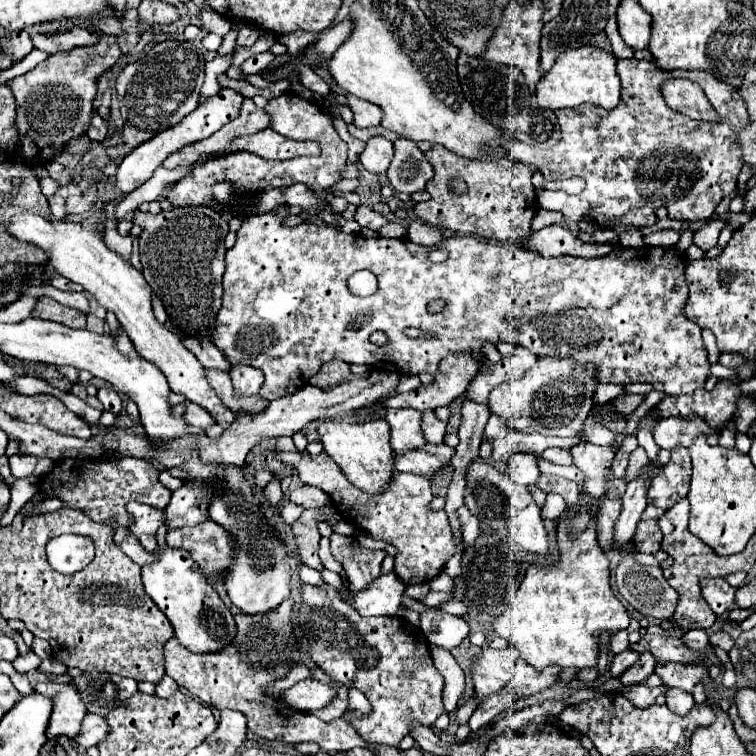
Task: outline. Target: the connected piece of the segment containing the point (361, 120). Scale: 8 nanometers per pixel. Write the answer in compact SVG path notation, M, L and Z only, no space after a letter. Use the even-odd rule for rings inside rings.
M346 96L348 98L348 104L354 112L354 124L358 128L370 128L370 126L378 126L380 120L382 120L382 110L380 106L372 104L372 102L366 102L366 100L360 100L356 96Z

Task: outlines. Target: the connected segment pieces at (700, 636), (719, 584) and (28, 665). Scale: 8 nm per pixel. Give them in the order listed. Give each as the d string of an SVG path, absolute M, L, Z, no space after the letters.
M694 628L682 636L682 644L692 652L702 652L702 650L706 650L706 646L710 642L708 642L708 634L702 628Z
M704 578L704 580L700 580L700 588L702 588L704 600L710 604L714 614L722 616L724 612L728 612L734 606L736 590L724 578L718 578L718 580Z
M31 651L28 654L19 655L12 664L17 672L24 674L30 670L37 669L40 662L40 658Z

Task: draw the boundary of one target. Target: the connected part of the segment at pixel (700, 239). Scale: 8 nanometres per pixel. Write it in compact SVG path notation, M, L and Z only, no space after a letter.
M710 220L710 222L706 222L702 228L698 228L698 230L694 232L692 242L694 242L698 248L702 248L704 252L708 252L710 248L716 246L718 236L720 236L720 232L722 232L724 226L728 226L724 220Z

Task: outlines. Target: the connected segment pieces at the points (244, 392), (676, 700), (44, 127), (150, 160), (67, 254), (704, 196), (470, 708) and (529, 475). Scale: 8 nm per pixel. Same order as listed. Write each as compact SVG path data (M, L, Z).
M234 366L230 376L236 396L258 396L258 390L264 382L264 374L252 366Z
M668 688L668 694L666 694L666 704L672 712L676 714L688 714L690 708L694 706L694 698L690 692L686 690L676 690L676 688Z
M104 34L94 46L52 54L30 72L6 82L16 98L18 150L14 162L46 166L72 138L86 134L92 118L92 100L98 92L98 80L118 62L120 54L118 38Z
M222 88L216 96L212 96L212 98L204 100L204 102L200 102L198 108L196 108L194 112L190 112L188 116L184 116L176 126L172 126L172 128L168 128L168 130L156 134L152 140L148 140L148 142L144 142L142 146L138 146L138 148L136 148L132 154L128 154L128 156L120 162L120 166L118 166L118 174L116 174L116 188L118 188L118 190L116 190L116 192L118 192L118 194L128 194L128 192L140 188L148 178L152 178L154 170L156 170L158 166L162 166L162 162L164 162L170 154L178 152L178 150L184 148L186 144L192 144L192 142L198 142L198 140L204 140L204 138L212 136L212 134L214 134L216 130L220 130L224 124L228 124L230 120L234 120L234 118L240 114L242 102L244 102L244 96L242 96L242 94L238 94L238 92L230 90L230 88Z
M28 210L14 216L14 220L8 224L8 230L18 240L36 244L42 250L46 250L50 254L50 264L58 274L62 274L64 278L76 284L82 284L84 290L92 292L106 310L112 310L120 326L128 332L130 340L134 342L138 354L160 368L172 392L182 394L186 396L186 400L208 410L214 422L222 428L228 428L234 422L234 412L228 410L228 406L224 406L224 402L220 402L216 392L208 386L196 356L190 354L190 350L180 342L176 334L166 330L166 326L154 318L152 304L150 304L152 288L148 286L144 276L132 264L124 262L118 254L106 248L104 232L96 230L96 226L88 222L82 222L82 224L74 224L66 220L48 222L40 214L34 214Z
M618 60L616 64L616 72L620 74L620 82L622 82L622 98L620 98L620 104L614 108L614 110L602 110L598 106L592 106L592 104L582 104L582 106L576 106L576 108L564 108L564 110L556 110L556 116L558 116L558 122L560 122L560 128L562 128L562 138L560 142L550 148L550 150L544 150L540 152L532 162L536 164L536 168L542 172L544 180L566 180L566 178L584 178L586 180L586 190L578 196L566 196L562 192L548 192L546 194L546 202L542 204L546 210L556 210L556 212L562 212L566 220L574 220L574 222L580 222L580 220L590 220L590 222L596 222L598 226L602 228L612 228L612 226L652 226L654 222L660 220L660 216L668 216L672 220L686 220L686 222L700 222L700 220L708 220L716 206L722 202L724 196L730 196L734 190L736 190L736 180L738 180L738 174L742 170L742 148L740 144L736 142L736 132L740 128L744 128L744 124L748 122L748 112L746 112L746 106L744 106L744 100L740 94L706 94L708 100L712 102L712 106L716 106L718 114L720 114L720 122L700 122L700 120L692 120L672 108L668 108L668 104L664 102L662 98L662 84L670 78L688 78L692 82L696 82L696 78L700 74L700 70L674 70L674 72L664 72L660 70L654 62L648 62L648 60Z
M474 692L472 698L470 698L468 702L464 702L464 704L458 708L458 712L456 712L456 716L458 716L458 724L468 722L468 718L470 718L472 712L476 710L476 706L478 706L478 702L476 702L476 692Z
M514 454L508 468L506 468L506 474L516 484L524 484L524 486L534 484L540 476L536 456L532 456L532 454Z

